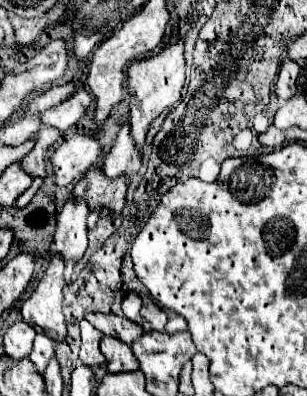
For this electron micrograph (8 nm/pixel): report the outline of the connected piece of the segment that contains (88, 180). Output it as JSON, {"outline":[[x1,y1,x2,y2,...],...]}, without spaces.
{"outline":[[91,168,73,188,75,196,81,196,89,202,89,206,107,206,115,216,123,212,125,192,129,186,127,176,117,176,115,180,107,180,103,170]]}

